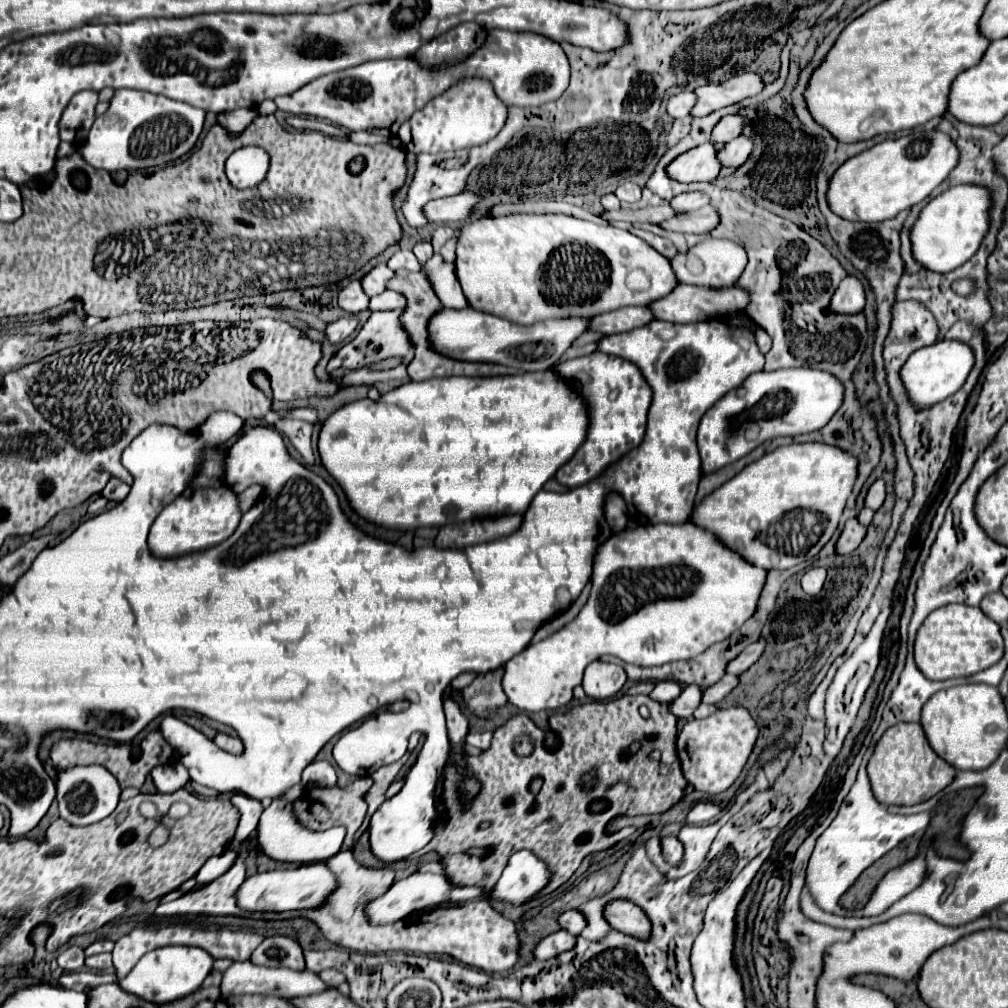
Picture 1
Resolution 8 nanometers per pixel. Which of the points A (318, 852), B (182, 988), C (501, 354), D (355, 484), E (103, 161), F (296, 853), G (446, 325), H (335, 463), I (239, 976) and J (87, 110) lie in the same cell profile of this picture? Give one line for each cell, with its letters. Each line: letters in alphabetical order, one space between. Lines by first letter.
A F
B
C G
D H
E
I
J

